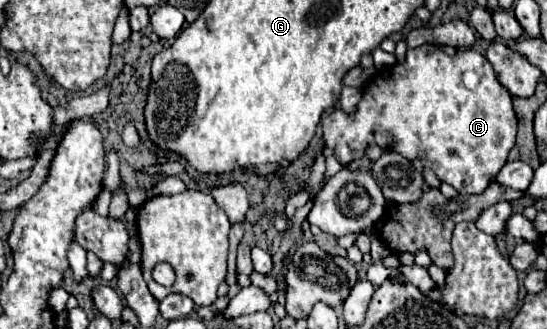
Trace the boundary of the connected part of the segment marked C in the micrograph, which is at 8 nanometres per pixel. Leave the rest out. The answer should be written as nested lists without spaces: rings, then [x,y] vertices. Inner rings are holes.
[[[435,45],[407,49],[405,61],[377,75],[363,89],[363,97],[357,103],[355,113],[343,113],[343,109],[335,109],[333,113],[323,115],[321,125],[325,147],[333,149],[335,159],[341,165],[361,159],[363,153],[375,143],[383,151],[395,151],[409,161],[427,161],[423,165],[433,169],[443,183],[453,185],[461,195],[477,195],[491,185],[491,179],[495,179],[499,169],[507,163],[507,155],[515,145],[517,129],[511,95],[499,85],[491,63],[473,49],[447,55]]]

